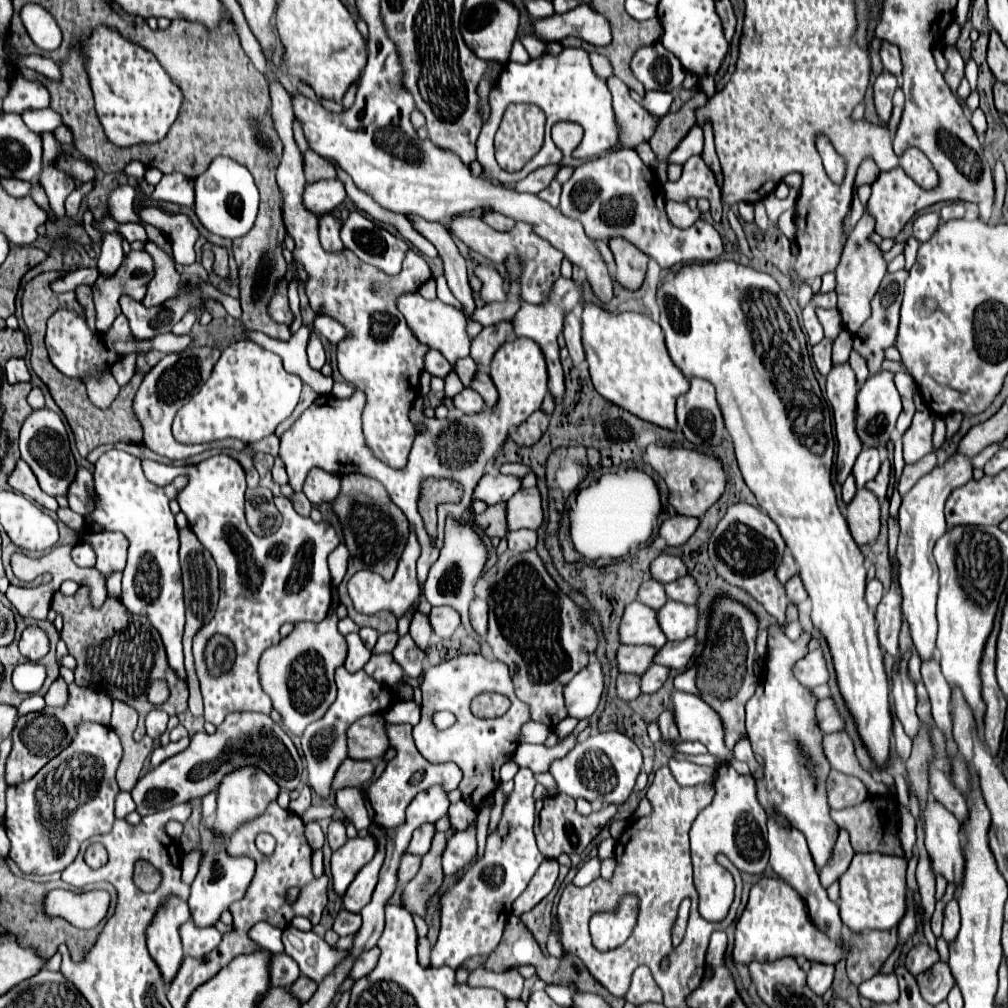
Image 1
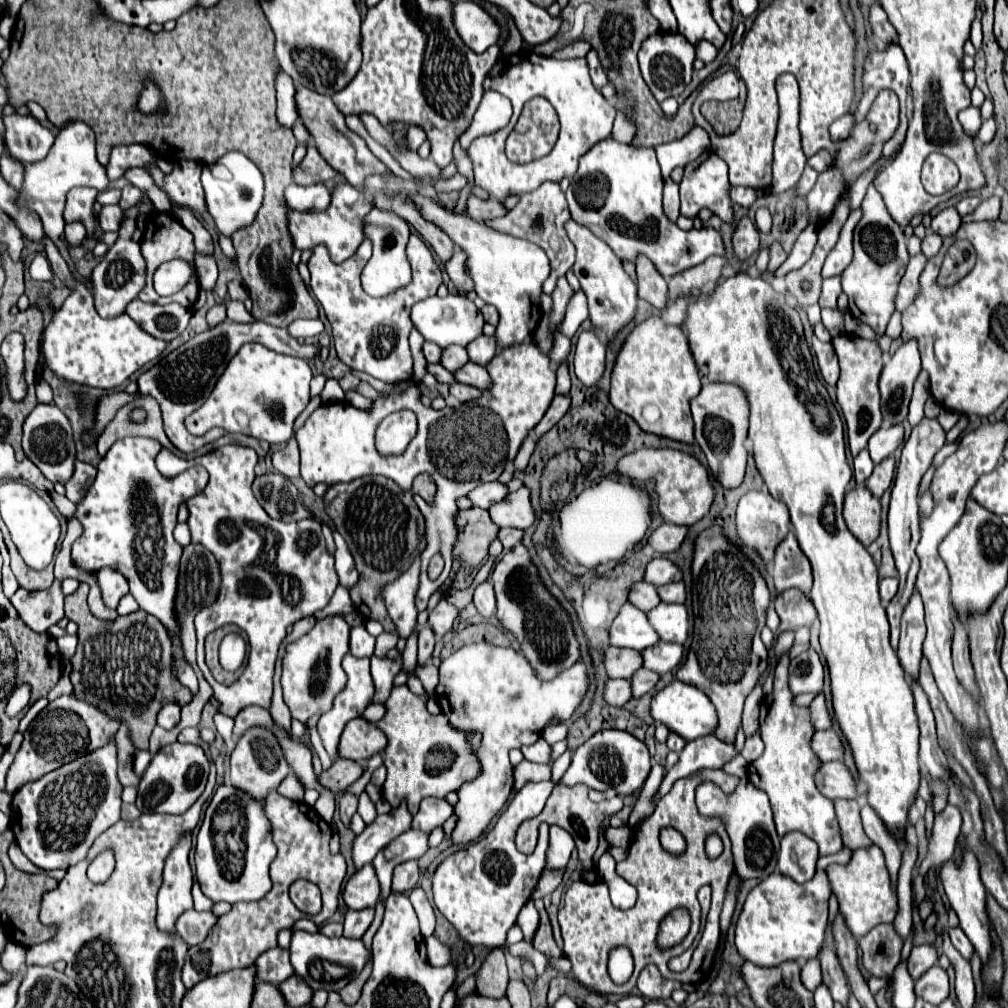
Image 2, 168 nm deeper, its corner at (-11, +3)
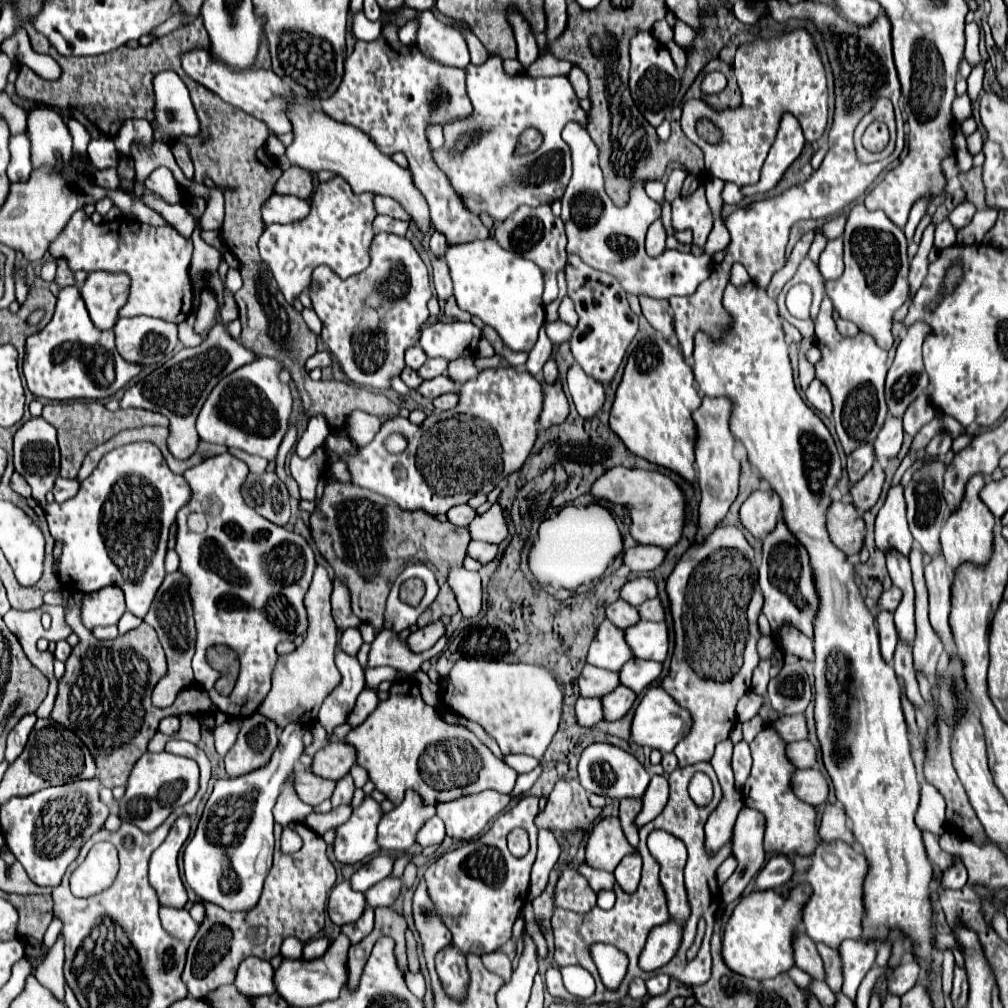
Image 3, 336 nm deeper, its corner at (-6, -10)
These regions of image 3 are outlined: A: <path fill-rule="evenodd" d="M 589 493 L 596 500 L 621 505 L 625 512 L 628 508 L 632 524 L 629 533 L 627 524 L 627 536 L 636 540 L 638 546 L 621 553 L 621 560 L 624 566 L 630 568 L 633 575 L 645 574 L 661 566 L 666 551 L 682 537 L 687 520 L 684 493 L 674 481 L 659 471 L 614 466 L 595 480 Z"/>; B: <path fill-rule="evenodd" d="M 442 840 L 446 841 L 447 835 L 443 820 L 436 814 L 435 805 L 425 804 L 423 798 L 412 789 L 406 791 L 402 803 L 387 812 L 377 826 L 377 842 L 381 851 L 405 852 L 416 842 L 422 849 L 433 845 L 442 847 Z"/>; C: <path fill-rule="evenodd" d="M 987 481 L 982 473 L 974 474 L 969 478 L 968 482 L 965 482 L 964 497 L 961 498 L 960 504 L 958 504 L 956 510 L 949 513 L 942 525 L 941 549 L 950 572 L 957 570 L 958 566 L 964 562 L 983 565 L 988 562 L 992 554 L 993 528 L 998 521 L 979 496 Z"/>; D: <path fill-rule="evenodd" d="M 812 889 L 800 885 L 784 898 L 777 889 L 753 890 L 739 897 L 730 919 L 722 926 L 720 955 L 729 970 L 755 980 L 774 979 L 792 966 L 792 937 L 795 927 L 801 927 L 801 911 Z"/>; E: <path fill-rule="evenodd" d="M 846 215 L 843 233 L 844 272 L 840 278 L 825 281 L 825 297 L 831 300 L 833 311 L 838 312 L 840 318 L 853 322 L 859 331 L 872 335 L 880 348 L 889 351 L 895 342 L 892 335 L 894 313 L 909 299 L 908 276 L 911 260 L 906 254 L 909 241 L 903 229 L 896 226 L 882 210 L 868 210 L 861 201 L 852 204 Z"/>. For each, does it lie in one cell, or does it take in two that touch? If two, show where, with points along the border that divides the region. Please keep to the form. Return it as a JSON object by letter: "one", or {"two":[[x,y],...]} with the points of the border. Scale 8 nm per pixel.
{"A":{"two":[[638,545],[657,545],[665,551]]},"B":{"two":[[436,815],[417,832],[415,835],[416,841]]},"C":"one","D":"one","E":"one"}

